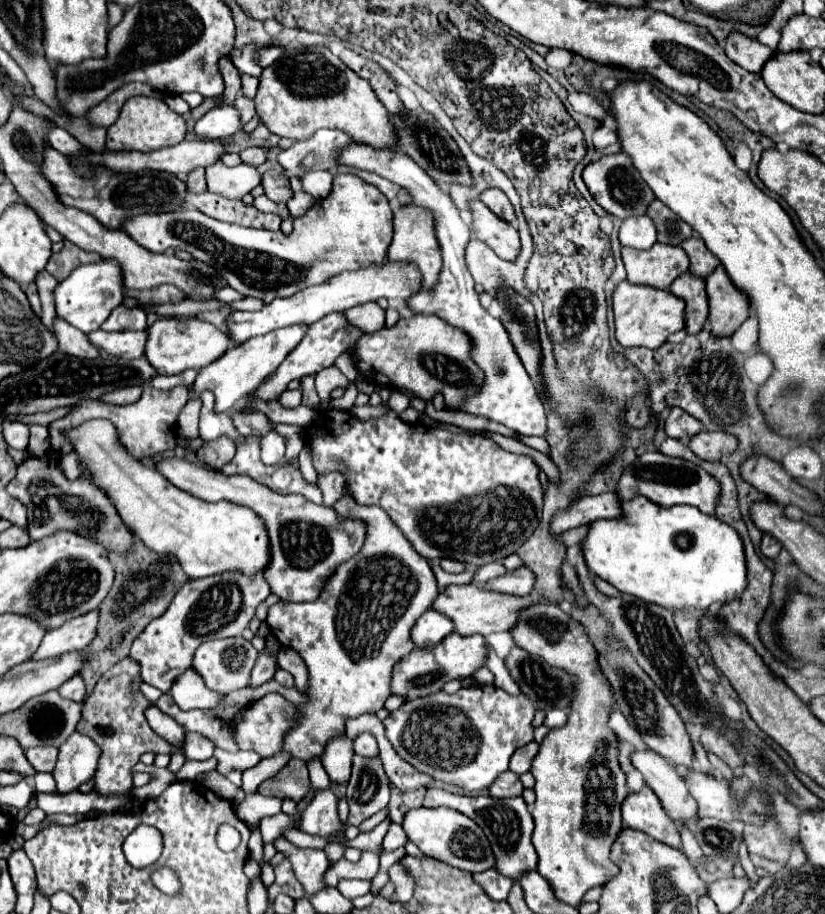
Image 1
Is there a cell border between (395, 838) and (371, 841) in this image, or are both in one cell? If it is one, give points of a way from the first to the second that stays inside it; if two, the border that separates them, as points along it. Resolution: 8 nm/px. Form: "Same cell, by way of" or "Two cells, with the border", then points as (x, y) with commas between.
Two cells, with the border (381, 849), (383, 839), (385, 838), (385, 835), (388, 833), (388, 830), (390, 829), (390, 824), (392, 822)

